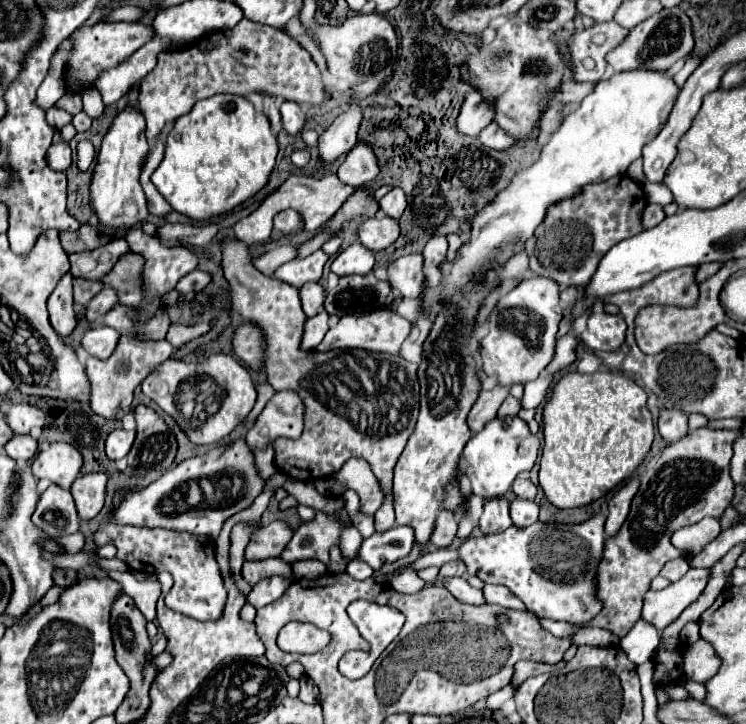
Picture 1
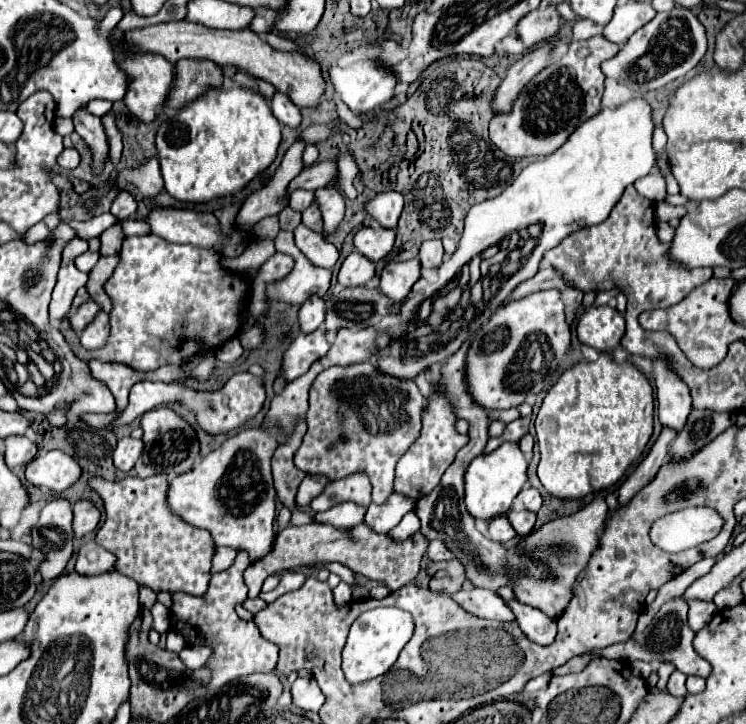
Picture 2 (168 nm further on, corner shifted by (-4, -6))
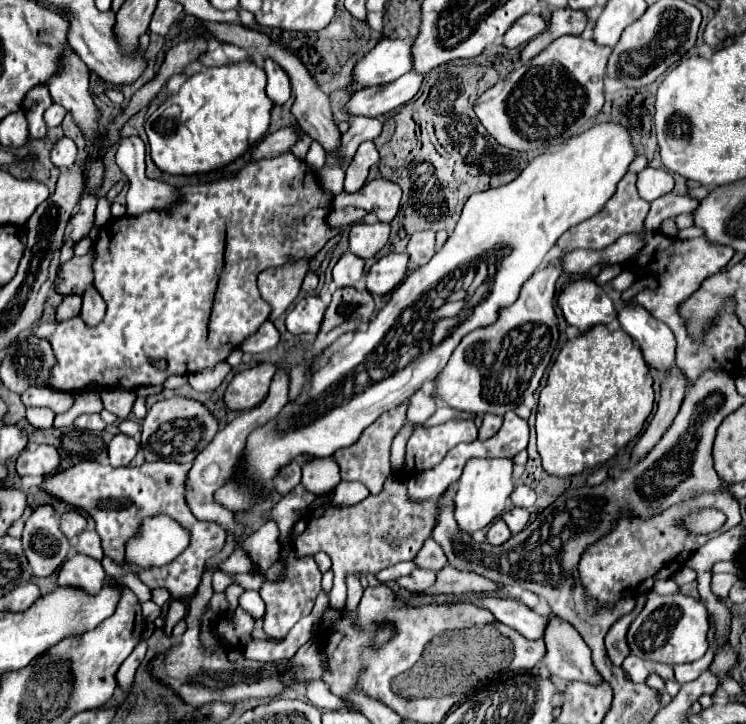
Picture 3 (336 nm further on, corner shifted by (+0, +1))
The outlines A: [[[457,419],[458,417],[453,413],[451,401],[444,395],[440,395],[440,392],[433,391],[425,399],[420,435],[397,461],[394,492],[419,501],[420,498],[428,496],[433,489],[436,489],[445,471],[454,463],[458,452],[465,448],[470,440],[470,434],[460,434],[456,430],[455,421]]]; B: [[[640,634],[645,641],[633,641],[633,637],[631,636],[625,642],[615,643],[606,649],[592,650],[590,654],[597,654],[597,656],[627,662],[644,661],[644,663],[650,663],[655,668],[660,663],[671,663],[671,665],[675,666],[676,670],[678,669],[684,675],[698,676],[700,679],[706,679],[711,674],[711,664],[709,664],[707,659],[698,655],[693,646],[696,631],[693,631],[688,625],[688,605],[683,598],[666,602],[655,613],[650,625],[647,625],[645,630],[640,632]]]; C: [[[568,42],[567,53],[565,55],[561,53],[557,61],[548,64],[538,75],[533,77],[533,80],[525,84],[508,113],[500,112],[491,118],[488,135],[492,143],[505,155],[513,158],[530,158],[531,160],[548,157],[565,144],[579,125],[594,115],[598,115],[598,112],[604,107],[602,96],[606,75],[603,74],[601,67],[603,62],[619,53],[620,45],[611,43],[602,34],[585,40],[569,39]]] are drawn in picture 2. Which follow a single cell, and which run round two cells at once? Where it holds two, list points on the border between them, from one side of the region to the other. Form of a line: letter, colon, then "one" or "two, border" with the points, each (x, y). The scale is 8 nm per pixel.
A: one
B: one
C: one

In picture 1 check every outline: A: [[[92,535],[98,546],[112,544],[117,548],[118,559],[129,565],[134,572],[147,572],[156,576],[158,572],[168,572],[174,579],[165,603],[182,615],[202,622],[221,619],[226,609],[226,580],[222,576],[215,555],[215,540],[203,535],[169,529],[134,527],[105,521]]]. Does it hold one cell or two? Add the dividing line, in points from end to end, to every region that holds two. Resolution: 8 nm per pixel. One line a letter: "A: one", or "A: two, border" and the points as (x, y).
A: one

